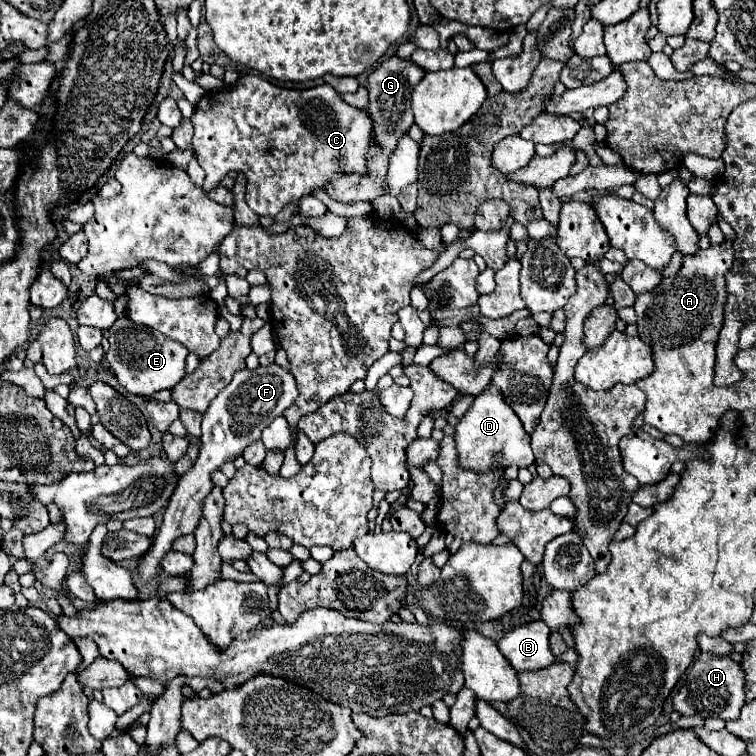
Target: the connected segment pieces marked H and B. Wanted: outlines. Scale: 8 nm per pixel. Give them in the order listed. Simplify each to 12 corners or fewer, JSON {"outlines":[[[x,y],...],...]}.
{"outlines":[[[701,653],[673,697],[681,715],[737,719],[743,671]],[[543,621],[509,631],[497,645],[519,673],[555,663]]]}

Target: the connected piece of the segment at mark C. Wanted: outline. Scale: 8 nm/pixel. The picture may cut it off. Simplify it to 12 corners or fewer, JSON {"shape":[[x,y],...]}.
{"shape":[[245,75],[191,117],[203,189],[275,217],[367,171],[371,115]]}

